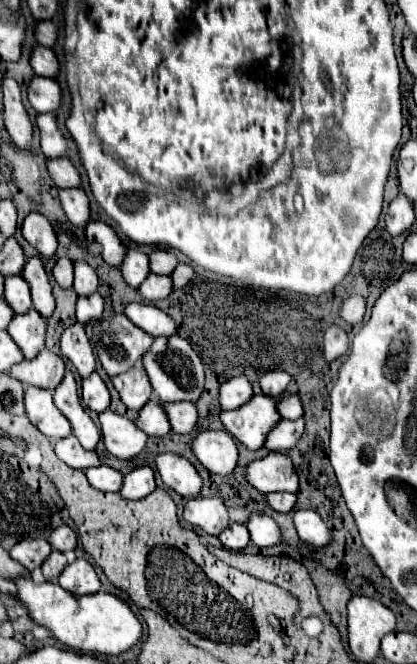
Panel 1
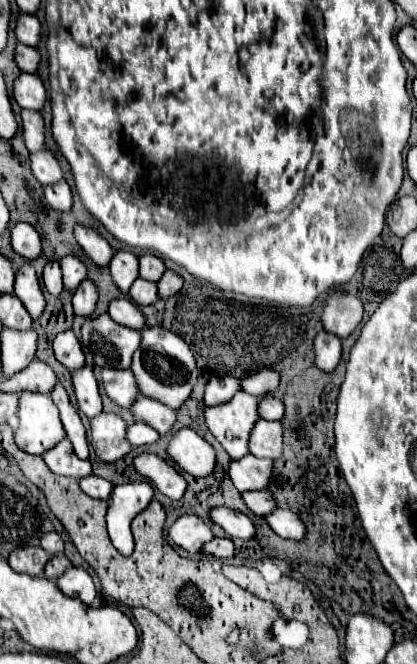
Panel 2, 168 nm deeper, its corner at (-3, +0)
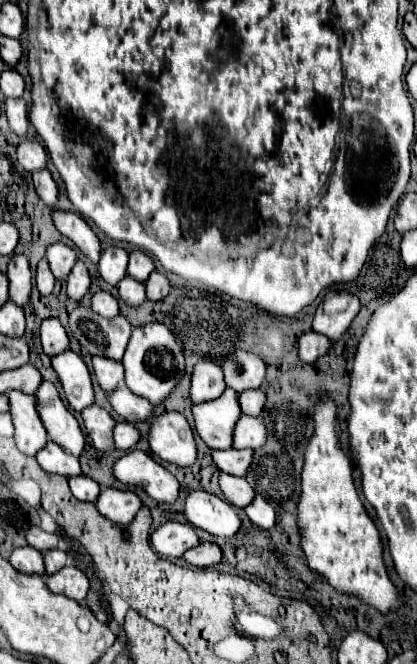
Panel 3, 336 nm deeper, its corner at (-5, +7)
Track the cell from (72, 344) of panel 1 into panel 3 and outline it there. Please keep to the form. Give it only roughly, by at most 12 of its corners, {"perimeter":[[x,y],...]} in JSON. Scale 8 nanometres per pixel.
{"perimeter":[[58,318],[40,324],[42,350],[56,356],[68,348],[68,334]]}

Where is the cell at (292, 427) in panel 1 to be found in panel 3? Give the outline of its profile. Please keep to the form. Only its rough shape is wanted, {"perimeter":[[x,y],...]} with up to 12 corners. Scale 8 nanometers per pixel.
{"perimeter":[[240,416],[232,448],[256,450],[266,440],[260,418]]}

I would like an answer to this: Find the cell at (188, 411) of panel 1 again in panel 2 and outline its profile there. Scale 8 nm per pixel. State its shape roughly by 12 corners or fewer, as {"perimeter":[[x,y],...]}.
{"perimeter":[[146,399],[134,401],[136,419],[150,423],[160,435],[168,435],[178,411]]}

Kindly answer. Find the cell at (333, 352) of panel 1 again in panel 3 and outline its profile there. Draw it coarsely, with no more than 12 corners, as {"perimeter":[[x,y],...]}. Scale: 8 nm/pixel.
{"perimeter":[[310,330],[298,338],[298,358],[316,362],[332,342]]}

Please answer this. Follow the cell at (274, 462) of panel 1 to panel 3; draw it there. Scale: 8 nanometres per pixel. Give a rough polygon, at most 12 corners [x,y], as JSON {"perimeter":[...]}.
{"perimeter":[[212,450],[220,472],[246,476],[252,450]]}

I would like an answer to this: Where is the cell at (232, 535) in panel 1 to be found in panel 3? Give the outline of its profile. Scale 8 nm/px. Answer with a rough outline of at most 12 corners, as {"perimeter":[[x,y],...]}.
{"perimeter":[[198,544],[184,552],[182,560],[196,568],[220,564],[218,544]]}

